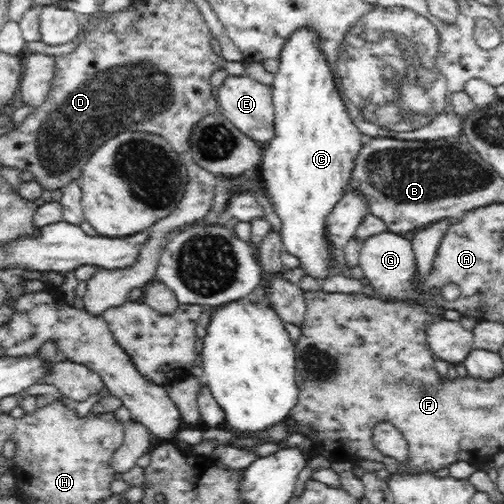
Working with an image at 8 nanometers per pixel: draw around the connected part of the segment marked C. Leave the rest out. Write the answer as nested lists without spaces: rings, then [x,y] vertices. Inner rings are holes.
[[[300,26],[292,32],[287,42],[284,42],[283,50],[280,50],[280,67],[270,85],[275,108],[275,134],[266,148],[263,148],[262,164],[258,166],[262,166],[266,196],[270,196],[270,202],[274,204],[274,210],[278,212],[282,222],[281,241],[286,246],[285,251],[300,258],[300,264],[308,276],[322,280],[330,277],[332,266],[331,246],[328,245],[327,234],[324,234],[327,217],[347,189],[352,164],[362,148],[362,133],[352,123],[346,111],[346,105],[336,89],[330,64],[325,60],[319,42],[319,32],[313,26]]]

